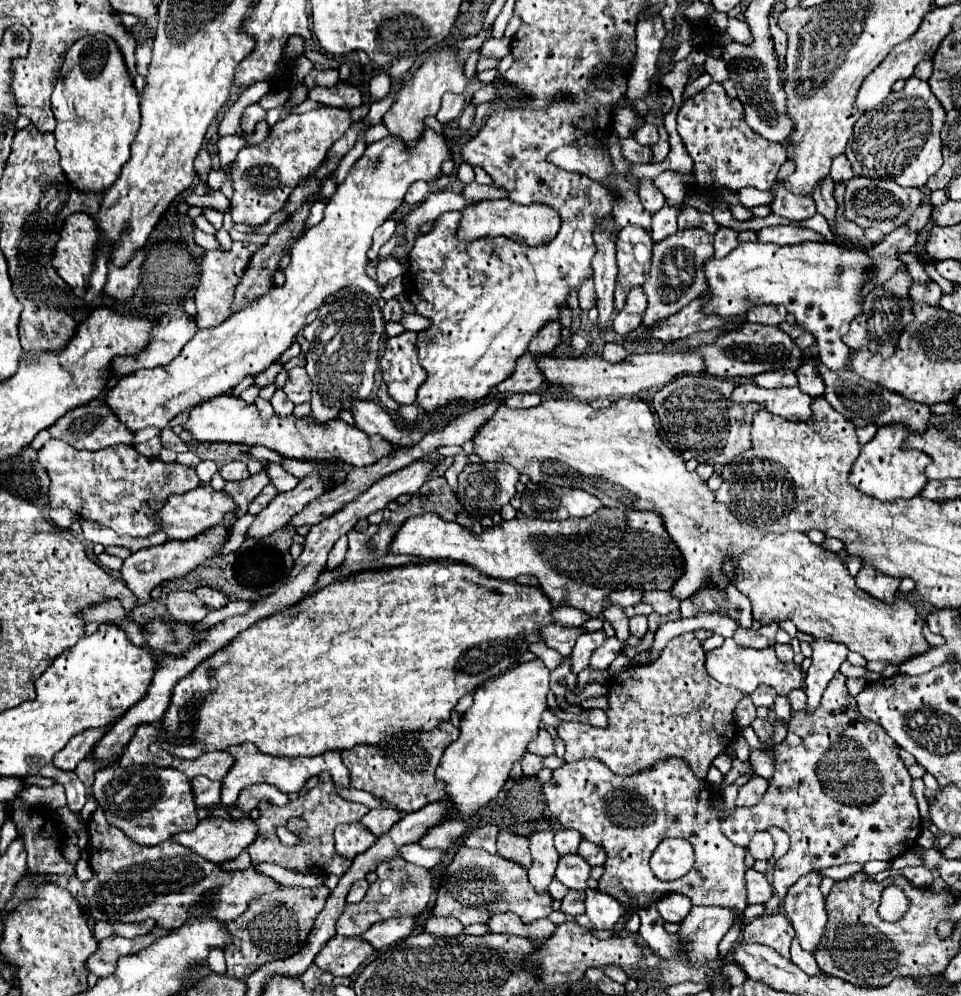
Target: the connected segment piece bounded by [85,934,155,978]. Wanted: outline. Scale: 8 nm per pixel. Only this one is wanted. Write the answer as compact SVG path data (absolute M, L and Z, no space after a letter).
M143 934L143 936L131 938L131 940L127 940L127 938L107 938L105 942L99 942L99 950L87 960L85 966L91 974L97 974L99 978L109 976L109 974L113 974L119 958L129 956L129 954L137 954L139 950L151 946L153 942L155 942L153 934Z

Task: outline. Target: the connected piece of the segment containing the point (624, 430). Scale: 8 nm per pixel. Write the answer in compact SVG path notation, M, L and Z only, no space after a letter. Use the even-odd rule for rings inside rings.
M623 396L603 410L593 410L587 402L575 398L545 400L529 410L513 410L501 404L499 410L479 430L473 444L481 460L507 462L515 466L519 474L527 474L533 482L545 480L557 486L577 486L599 498L605 508L659 512L665 520L667 532L679 546L685 560L685 574L671 588L671 594L679 600L689 598L707 584L725 588L727 578L721 572L721 566L725 558L731 558L737 570L731 582L751 600L753 618L761 624L783 622L789 618L795 622L797 630L809 636L845 644L851 652L859 652L865 660L879 660L893 666L899 666L909 658L921 656L929 650L929 644L923 638L925 620L909 602L895 598L895 602L887 604L871 598L865 594L865 590L857 588L855 578L849 574L845 562L837 554L819 548L803 532L761 532L747 526L731 510L727 510L727 506L719 504L707 482L699 478L697 472L689 472L685 468L685 460L659 438L653 412L639 398Z

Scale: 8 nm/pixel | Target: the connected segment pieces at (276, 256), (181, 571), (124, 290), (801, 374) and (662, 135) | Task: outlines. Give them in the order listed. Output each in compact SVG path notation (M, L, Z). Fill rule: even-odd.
M309 198L305 206L301 206L287 224L283 224L275 234L269 236L267 244L257 250L249 262L249 266L245 268L245 274L235 290L235 300L231 306L231 312L241 310L243 306L247 306L249 302L253 302L255 298L259 298L261 294L265 294L273 282L271 276L275 270L279 270L279 260L283 256L283 246L291 242L291 236L295 232L303 230L303 222L309 214L309 206L315 202L317 198Z
M229 522L223 524L223 526L217 526L215 530L209 530L205 534L201 534L199 538L193 538L189 542L177 542L177 540L169 540L161 546L151 546L151 548L143 548L135 554L131 554L125 562L123 562L123 568L121 568L121 574L123 574L123 582L129 586L129 590L133 590L133 594L137 596L137 604L143 604L143 602L149 602L149 592L167 582L167 580L173 580L173 578L179 578L179 576L185 576L187 572L195 570L195 566L199 566L199 562L203 562L205 558L217 554L219 546L227 540L227 532L229 530Z
M139 250L133 256L133 262L129 262L125 268L115 268L109 262L107 272L107 284L103 288L103 294L115 298L117 302L127 302L133 298L135 290L139 288L139 276L141 276L141 264L145 260L145 252Z
M811 356L805 358L803 366L797 370L797 378L799 378L799 388L801 388L801 392L809 394L811 398L823 394L825 384L823 384L823 380L821 380L821 374L817 372L817 360L813 360Z
M661 122L657 124L657 128L659 128L659 140L649 146L653 150L653 162L655 164L663 162L667 158L667 154L669 154L669 134L667 134L667 130L665 130L665 126Z

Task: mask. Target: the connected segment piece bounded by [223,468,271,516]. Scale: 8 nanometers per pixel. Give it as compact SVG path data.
M265 468L255 474L255 476L249 476L247 480L241 480L241 482L227 482L225 484L225 492L233 496L235 504L237 504L237 514L245 514L249 504L259 496L259 492L269 484L269 476L265 474Z

